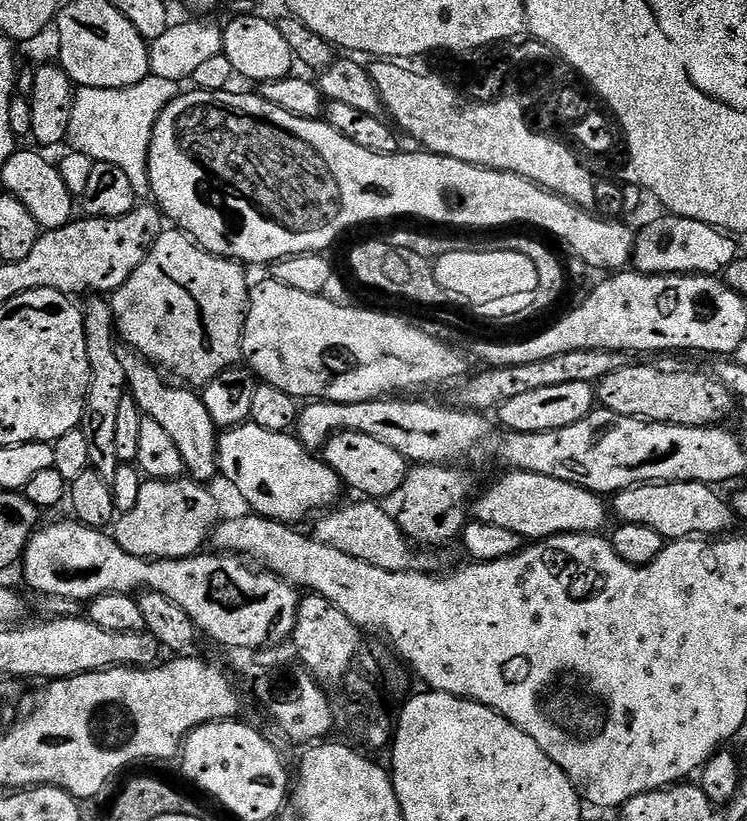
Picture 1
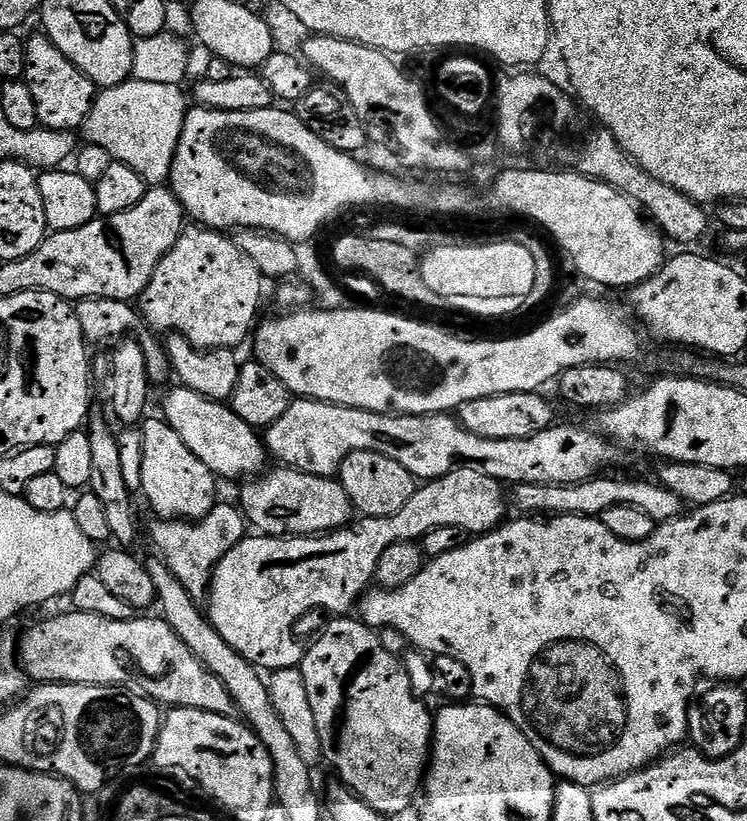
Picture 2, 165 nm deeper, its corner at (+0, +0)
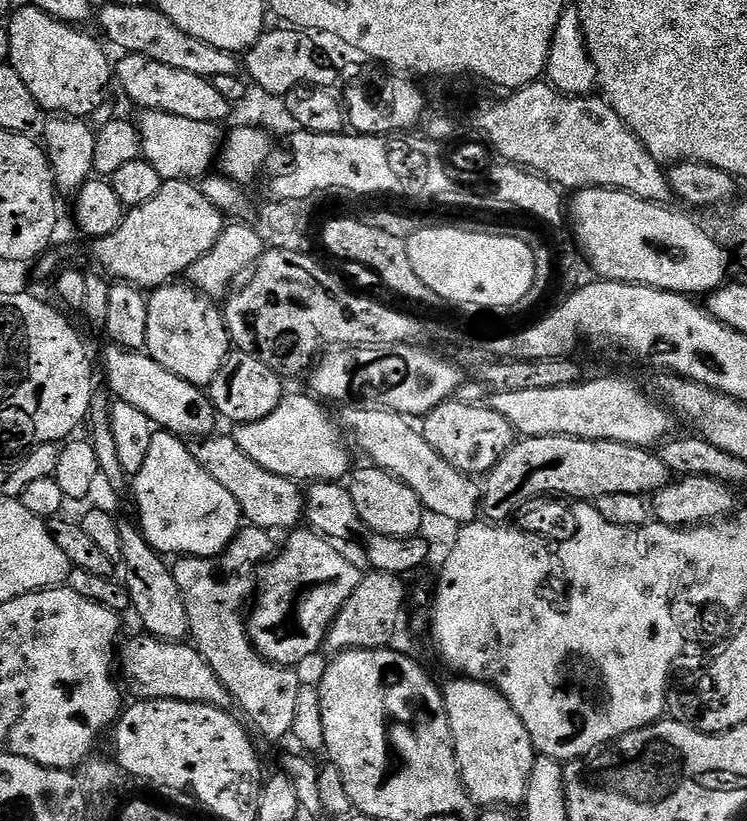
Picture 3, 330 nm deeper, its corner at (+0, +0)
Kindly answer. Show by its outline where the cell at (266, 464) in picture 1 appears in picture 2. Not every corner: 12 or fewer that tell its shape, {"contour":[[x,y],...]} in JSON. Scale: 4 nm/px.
{"contour":[[167,389],[162,416],[217,478],[265,471],[257,429],[227,403]]}

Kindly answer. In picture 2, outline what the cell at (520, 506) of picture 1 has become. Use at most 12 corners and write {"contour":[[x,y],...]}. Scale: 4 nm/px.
{"contour":[[458,466],[393,516],[245,535],[208,621],[257,668],[299,668],[292,627],[351,613],[390,546],[490,532],[505,485]]}

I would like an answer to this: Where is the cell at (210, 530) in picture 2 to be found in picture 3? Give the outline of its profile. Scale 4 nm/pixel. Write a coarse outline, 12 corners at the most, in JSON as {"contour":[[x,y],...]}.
{"contour":[[241,527],[217,556],[171,565],[191,643],[268,740],[291,733],[299,671],[248,636],[260,565]]}

